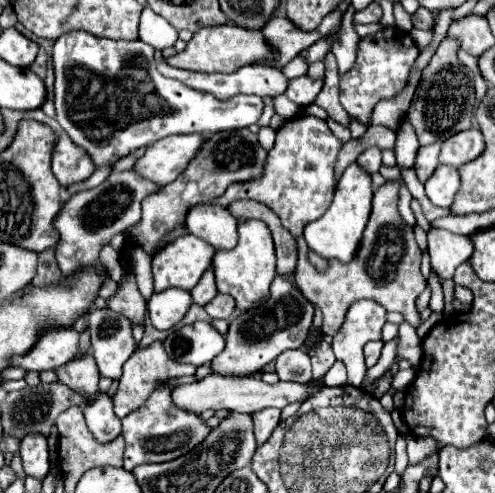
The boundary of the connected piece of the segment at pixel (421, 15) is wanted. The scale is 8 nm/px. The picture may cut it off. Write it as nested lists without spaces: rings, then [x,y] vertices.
[[[418,8],[416,14],[412,14],[412,22],[420,30],[430,30],[434,26],[434,18],[430,12],[426,12],[426,8]]]

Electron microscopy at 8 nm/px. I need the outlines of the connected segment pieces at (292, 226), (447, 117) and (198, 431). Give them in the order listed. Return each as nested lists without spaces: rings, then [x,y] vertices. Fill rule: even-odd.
[[[296,116],[276,132],[276,144],[268,152],[264,176],[250,184],[232,184],[224,196],[212,204],[228,206],[234,200],[258,200],[274,210],[282,226],[298,238],[306,224],[318,220],[330,206],[334,194],[334,164],[342,142],[330,132],[328,124],[320,118]]]
[[[454,38],[444,40],[436,50],[436,54],[432,56],[430,64],[422,72],[422,80],[408,110],[408,122],[414,126],[420,146],[428,146],[432,142],[444,142],[448,140],[448,136],[472,128],[472,114],[476,106],[474,82],[472,82],[472,72],[456,58],[458,48],[460,48],[458,40]]]
[[[158,382],[150,398],[136,410],[130,412],[122,420],[122,432],[124,432],[124,468],[130,472],[140,464],[152,464],[152,462],[170,462],[176,460],[190,450],[194,450],[198,444],[204,442],[204,438],[210,434],[210,426],[206,426],[206,420],[200,418],[196,412],[186,412],[174,406],[172,402],[172,388],[166,386],[166,382]]]

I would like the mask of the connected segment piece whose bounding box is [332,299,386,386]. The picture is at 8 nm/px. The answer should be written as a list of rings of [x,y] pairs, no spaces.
[[[356,300],[348,312],[346,320],[332,340],[336,360],[346,364],[348,384],[360,386],[366,374],[362,348],[370,340],[382,338],[382,326],[386,322],[386,308],[372,300]]]

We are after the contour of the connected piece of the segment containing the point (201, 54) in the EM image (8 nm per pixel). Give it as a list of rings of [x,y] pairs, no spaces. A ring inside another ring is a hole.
[[[222,24],[222,26],[210,26],[202,28],[194,34],[194,38],[188,42],[186,50],[168,58],[166,62],[174,68],[182,70],[194,70],[194,72],[222,72],[230,74],[236,72],[242,66],[252,66],[258,62],[270,62],[274,58],[272,48],[264,40],[262,32],[248,32],[244,28],[236,28],[236,24]]]

